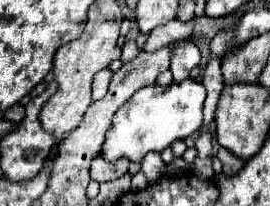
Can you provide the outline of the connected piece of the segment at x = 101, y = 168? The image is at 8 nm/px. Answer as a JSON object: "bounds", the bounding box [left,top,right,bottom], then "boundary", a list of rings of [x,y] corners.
{"bounds":[91,155,129,183],"boundary":[[[97,155],[91,163],[91,179],[97,183],[105,183],[105,181],[113,181],[119,179],[127,173],[129,169],[129,161],[127,159],[119,159],[115,163],[107,163],[101,155]]]}

